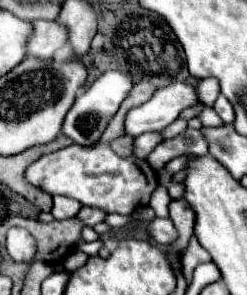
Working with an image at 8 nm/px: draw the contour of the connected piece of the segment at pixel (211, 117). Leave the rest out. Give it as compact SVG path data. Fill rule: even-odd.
M204 105L204 109L198 113L198 119L202 121L204 127L218 127L218 125L222 125L222 119L218 119L216 111L214 111L212 107L206 107L206 105Z

